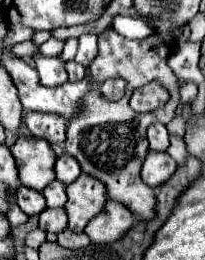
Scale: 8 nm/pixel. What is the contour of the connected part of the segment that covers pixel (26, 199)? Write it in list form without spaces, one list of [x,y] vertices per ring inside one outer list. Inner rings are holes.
[[[19,187],[19,191],[17,191],[17,205],[27,215],[39,215],[39,213],[43,213],[47,209],[43,193],[37,193],[35,189],[29,189],[29,187]]]

